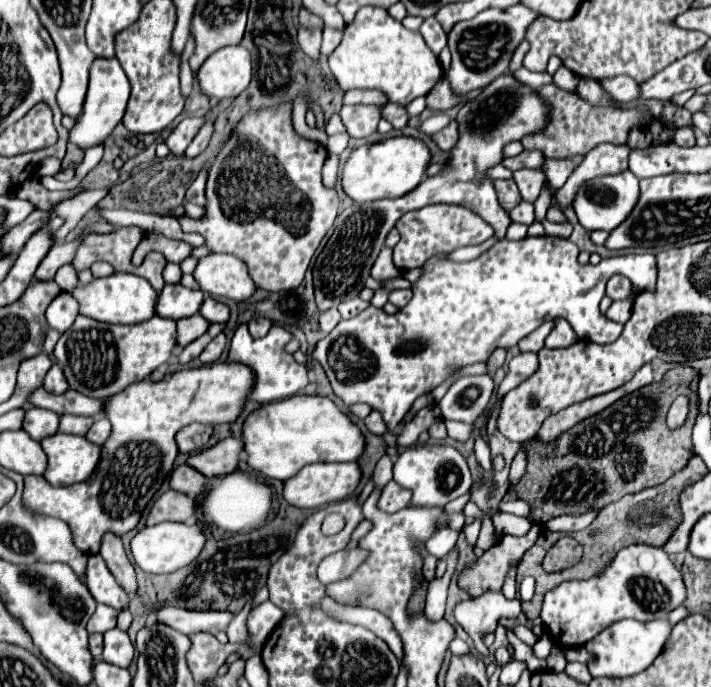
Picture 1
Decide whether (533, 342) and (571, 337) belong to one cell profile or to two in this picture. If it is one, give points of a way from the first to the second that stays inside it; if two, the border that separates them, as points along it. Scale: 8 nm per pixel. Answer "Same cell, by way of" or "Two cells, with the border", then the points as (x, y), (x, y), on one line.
Two cells, with the border (545, 347), (546, 338), (554, 329), (555, 319)

